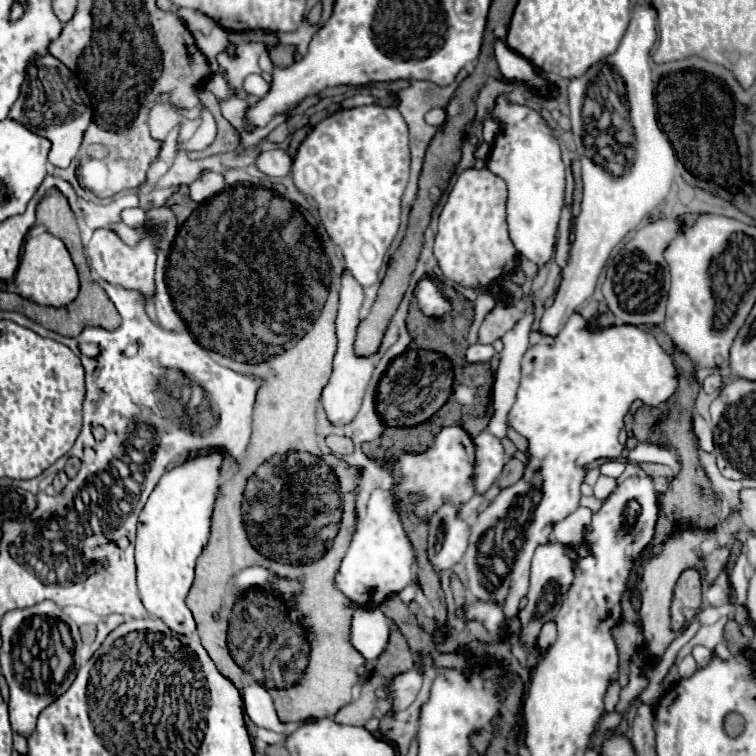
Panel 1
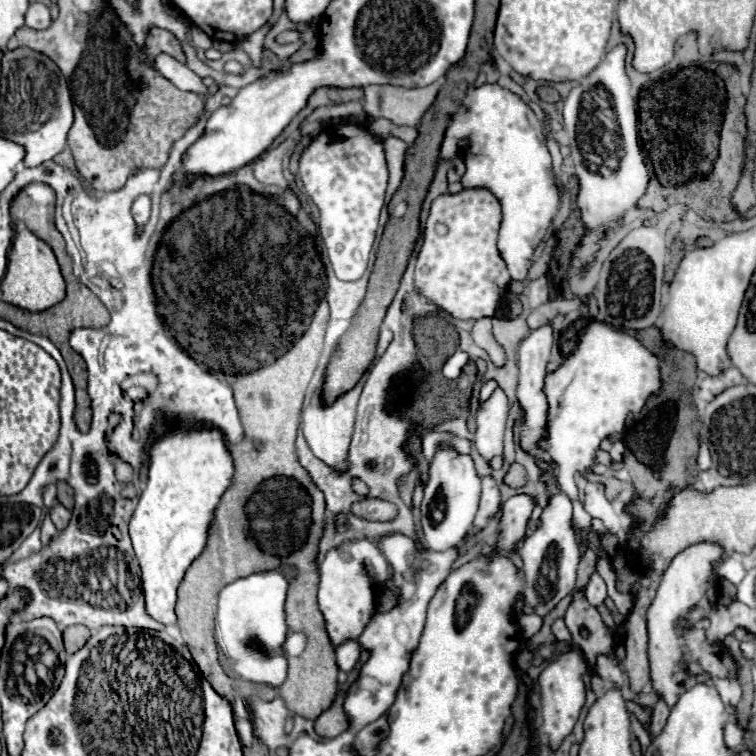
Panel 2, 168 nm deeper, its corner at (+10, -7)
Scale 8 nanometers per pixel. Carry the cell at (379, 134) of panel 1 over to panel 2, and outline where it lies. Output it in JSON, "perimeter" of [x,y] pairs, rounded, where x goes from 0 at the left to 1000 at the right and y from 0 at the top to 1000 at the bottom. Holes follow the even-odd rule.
{"perimeter":[[[471,164],[447,167],[442,177],[426,175],[402,198],[394,230],[423,278],[423,312],[444,365],[450,370],[474,370],[487,349],[513,243],[505,188]]]}

